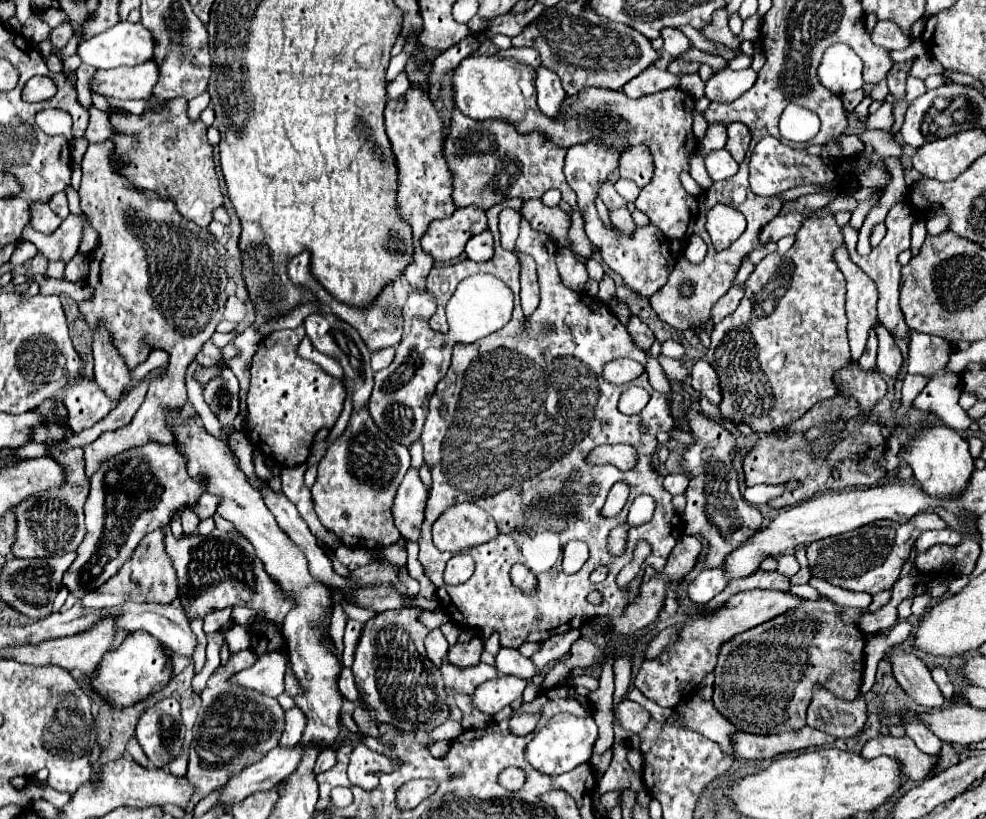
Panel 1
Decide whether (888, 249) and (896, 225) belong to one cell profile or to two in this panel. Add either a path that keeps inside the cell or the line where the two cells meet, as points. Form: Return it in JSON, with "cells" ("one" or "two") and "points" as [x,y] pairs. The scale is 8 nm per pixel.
{"cells":"one","points":[[897,238]]}

